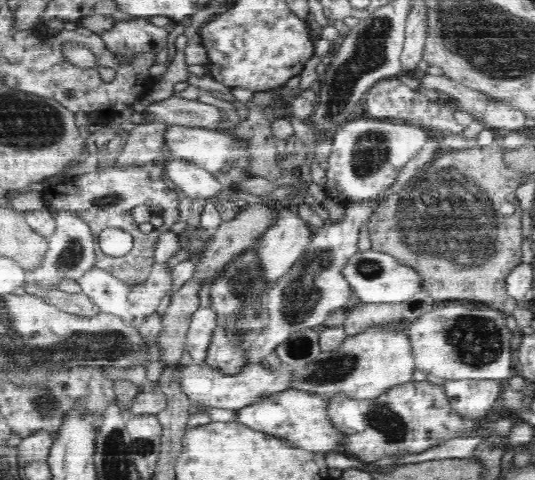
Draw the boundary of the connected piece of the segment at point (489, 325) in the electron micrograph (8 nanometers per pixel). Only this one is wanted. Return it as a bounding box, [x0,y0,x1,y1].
[409,301,513,382]

